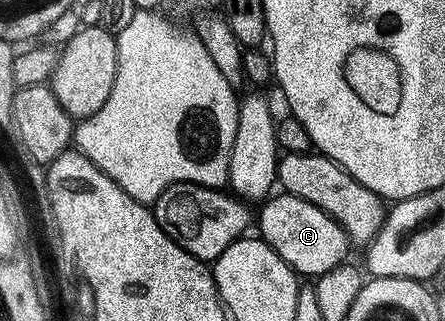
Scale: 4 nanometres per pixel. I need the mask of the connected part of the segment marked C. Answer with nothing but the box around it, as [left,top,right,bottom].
[256,193,351,275]

